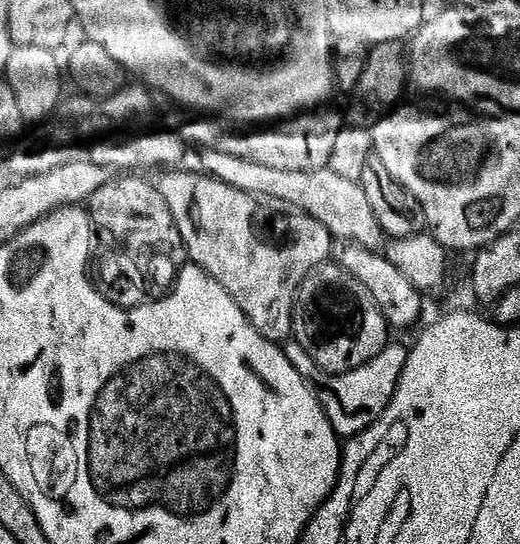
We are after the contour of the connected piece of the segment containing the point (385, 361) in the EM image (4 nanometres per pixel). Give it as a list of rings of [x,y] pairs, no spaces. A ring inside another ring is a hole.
[[[297,341],[284,343],[283,349],[287,360],[291,360],[299,376],[303,376],[317,393],[325,415],[331,420],[337,437],[342,440],[356,438],[364,430],[371,428],[371,424],[380,420],[395,396],[409,359],[409,350],[406,347],[390,344],[383,352],[379,352],[379,356],[375,356],[375,360],[363,364],[363,368],[355,368],[346,374],[328,374],[326,370],[319,368],[319,364],[315,364],[315,360],[311,360],[311,356],[307,356],[307,352]]]

